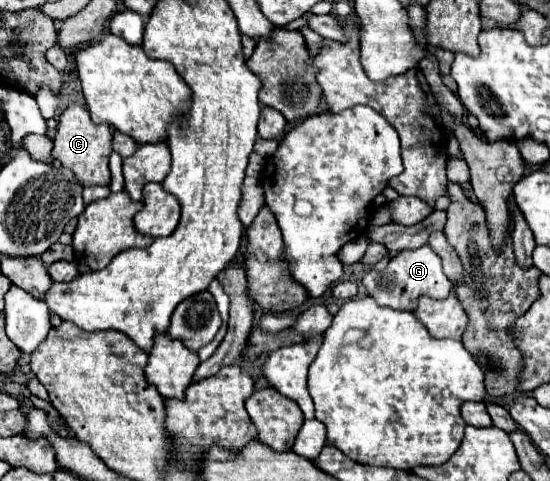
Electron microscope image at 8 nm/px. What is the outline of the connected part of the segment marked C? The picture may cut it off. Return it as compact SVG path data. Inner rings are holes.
M69 104L57 124L57 136L55 136L55 146L53 146L53 158L59 160L65 168L75 172L75 178L83 186L93 186L101 184L107 186L111 172L109 172L109 156L111 156L111 126L109 124L93 124L89 110L81 104Z

